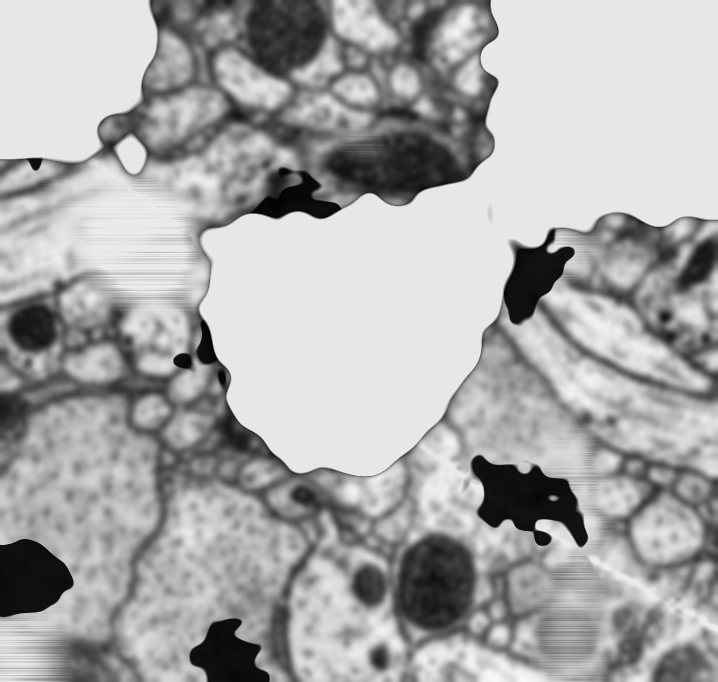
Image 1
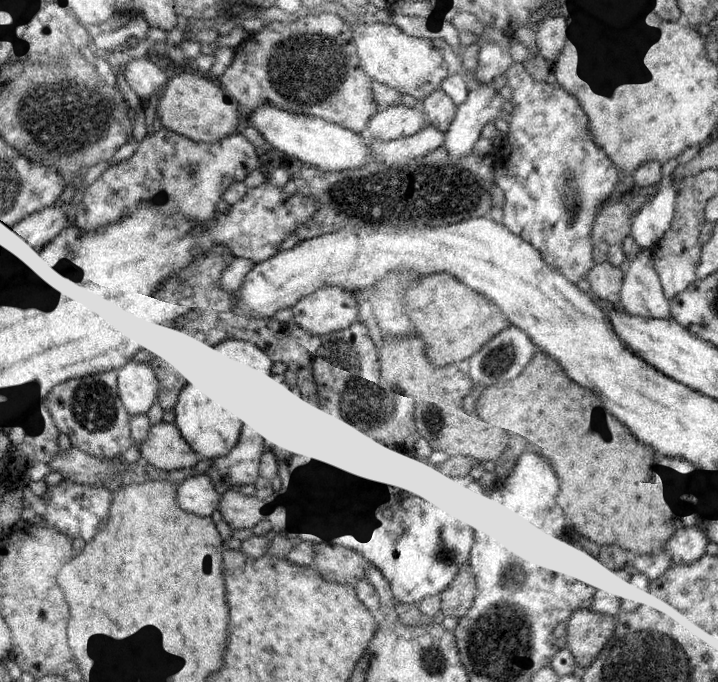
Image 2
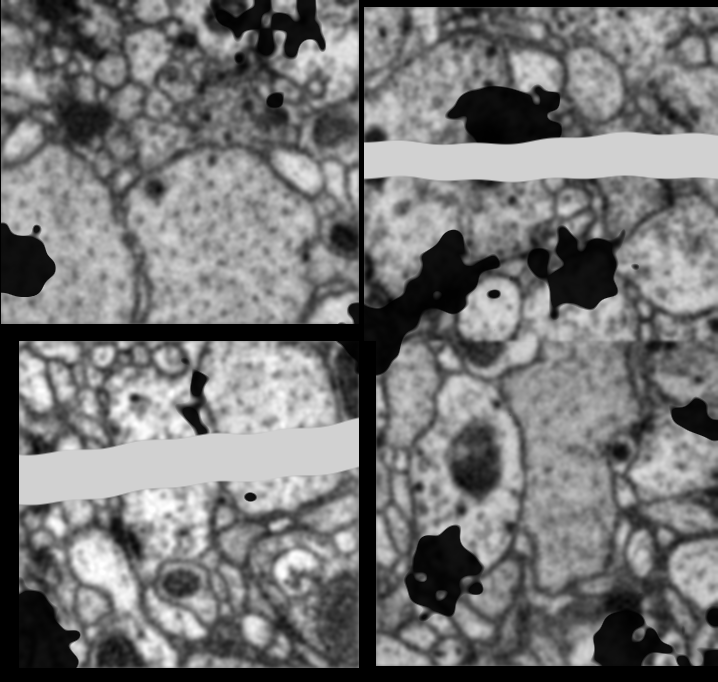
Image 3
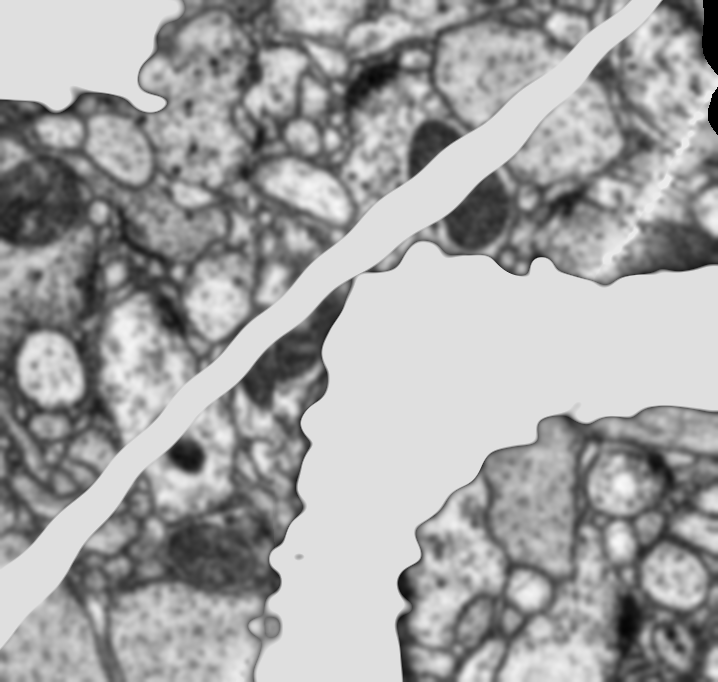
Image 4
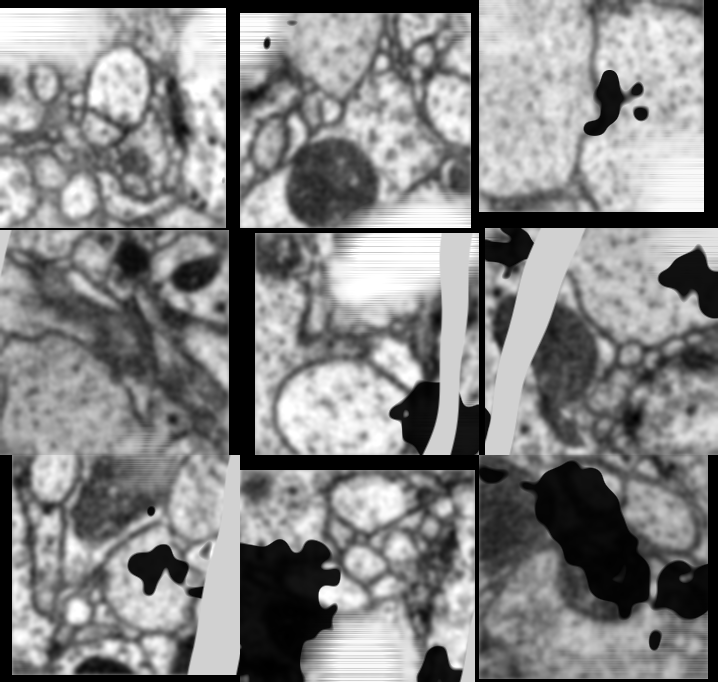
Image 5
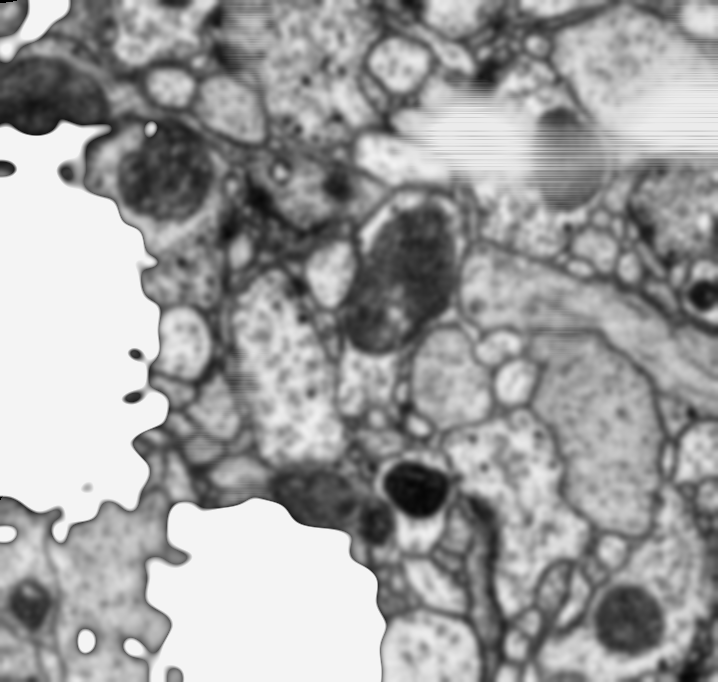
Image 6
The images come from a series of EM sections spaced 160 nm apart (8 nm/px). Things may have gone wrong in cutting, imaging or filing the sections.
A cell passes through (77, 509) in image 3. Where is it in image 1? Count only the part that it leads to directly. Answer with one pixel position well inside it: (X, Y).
(358, 89)

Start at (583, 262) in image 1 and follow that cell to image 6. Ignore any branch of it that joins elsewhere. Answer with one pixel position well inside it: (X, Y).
(597, 245)

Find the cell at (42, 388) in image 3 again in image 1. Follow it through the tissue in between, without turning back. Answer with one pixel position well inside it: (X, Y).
(356, 17)

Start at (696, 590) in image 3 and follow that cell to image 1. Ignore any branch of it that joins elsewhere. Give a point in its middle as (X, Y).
(666, 531)

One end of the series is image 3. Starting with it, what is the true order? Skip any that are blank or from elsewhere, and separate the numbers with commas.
3, 4, 6, 5, 2, 1

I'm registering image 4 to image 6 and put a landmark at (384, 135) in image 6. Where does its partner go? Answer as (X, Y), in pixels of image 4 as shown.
(263, 143)

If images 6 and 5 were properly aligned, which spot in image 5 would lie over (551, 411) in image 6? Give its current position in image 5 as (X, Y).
(23, 411)

